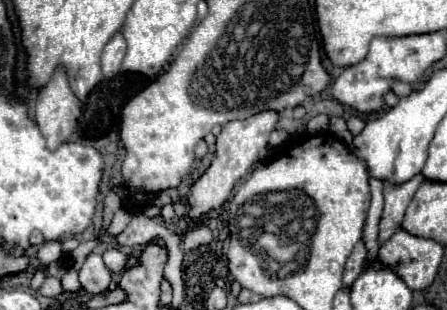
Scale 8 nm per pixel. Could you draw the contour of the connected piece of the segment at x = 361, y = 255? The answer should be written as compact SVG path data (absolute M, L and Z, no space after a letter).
M360 241L360 243L354 247L354 251L352 251L352 255L348 257L348 261L346 261L344 277L342 277L342 283L344 283L344 285L342 285L342 287L352 287L354 279L362 273L364 259L366 259L366 247L364 247L364 243Z

